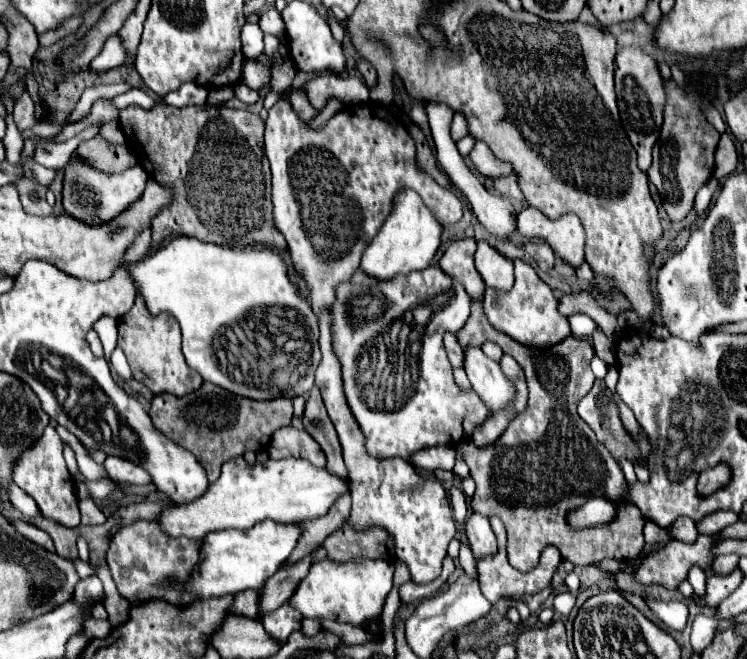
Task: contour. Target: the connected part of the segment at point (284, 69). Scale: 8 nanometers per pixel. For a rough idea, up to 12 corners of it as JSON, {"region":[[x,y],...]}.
{"region":[[291,59],[272,68],[264,108],[282,96],[297,73]]}

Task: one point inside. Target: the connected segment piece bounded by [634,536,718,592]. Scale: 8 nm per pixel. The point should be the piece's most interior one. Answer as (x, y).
(669, 565)

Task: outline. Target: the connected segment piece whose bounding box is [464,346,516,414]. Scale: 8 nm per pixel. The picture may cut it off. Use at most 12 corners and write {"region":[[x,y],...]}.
{"region":[[466,346],[464,370],[492,414],[506,410],[516,388],[500,364]]}

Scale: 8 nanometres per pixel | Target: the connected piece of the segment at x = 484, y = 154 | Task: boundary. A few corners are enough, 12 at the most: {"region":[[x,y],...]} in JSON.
{"region":[[478,142],[468,158],[486,176],[510,174],[512,166],[496,160],[492,150]]}

